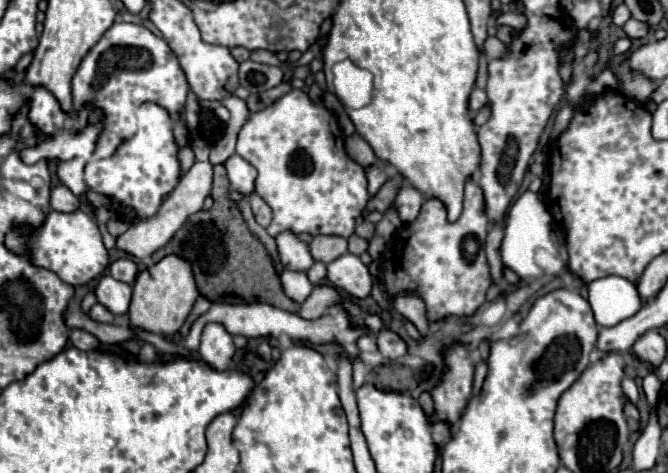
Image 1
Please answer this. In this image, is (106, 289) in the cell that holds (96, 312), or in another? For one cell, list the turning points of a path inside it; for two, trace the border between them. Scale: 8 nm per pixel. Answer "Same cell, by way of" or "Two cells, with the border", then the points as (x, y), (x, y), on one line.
Two cells, with the border (98, 303), (105, 306), (105, 308), (107, 308), (109, 312), (112, 312), (114, 315), (118, 317)

